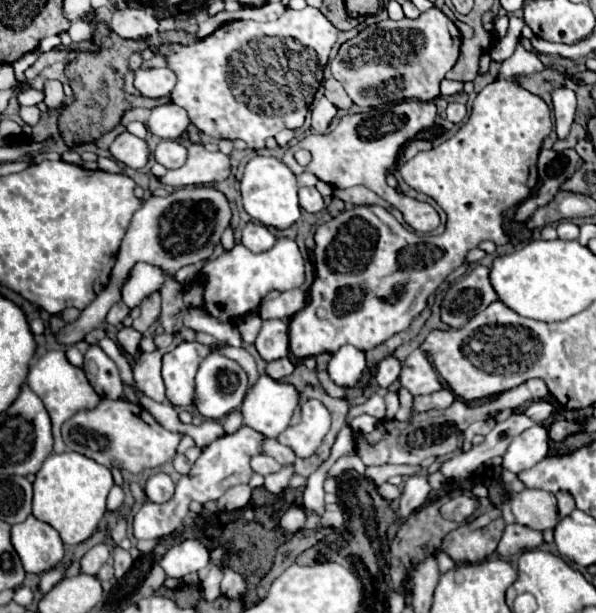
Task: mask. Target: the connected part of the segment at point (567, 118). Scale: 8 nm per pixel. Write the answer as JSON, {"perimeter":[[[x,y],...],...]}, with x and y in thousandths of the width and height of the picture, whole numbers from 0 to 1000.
{"perimeter":[[[938,144],[928,150],[928,179],[931,179],[931,212],[938,225],[955,219],[955,209],[965,192],[965,150],[955,144]]]}

